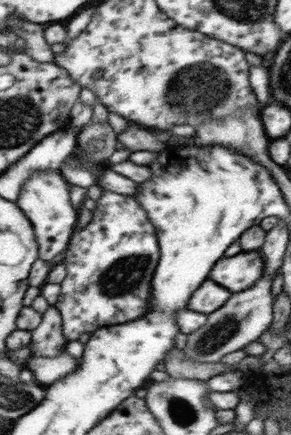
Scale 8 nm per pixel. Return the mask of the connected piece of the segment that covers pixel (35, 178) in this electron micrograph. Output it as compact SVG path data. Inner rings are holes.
M46 169L32 173L19 191L16 205L20 205L20 209L32 217L32 225L36 225L36 241L40 241L40 260L48 263L48 259L67 249L76 223L76 209L68 199L68 185L58 175L58 170Z

